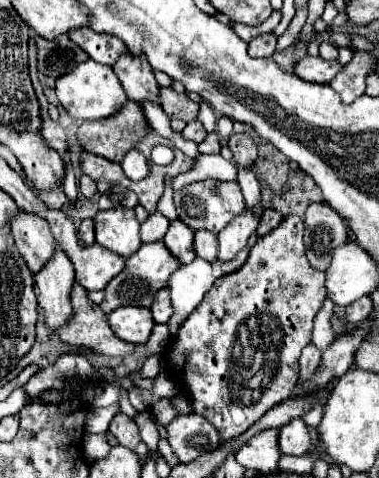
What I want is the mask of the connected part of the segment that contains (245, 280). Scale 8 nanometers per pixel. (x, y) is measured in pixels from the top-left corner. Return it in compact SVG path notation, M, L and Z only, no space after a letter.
M289 215L281 221L281 225L273 231L269 231L265 237L259 237L257 243L251 247L251 253L245 261L245 265L241 269L237 269L235 273L229 273L221 279L217 279L213 283L213 287L205 293L205 299L197 305L197 309L185 319L185 323L181 325L179 333L173 337L171 343L171 353L169 353L169 375L175 377L179 381L179 385L183 387L185 395L193 401L193 411L207 417L221 435L221 443L225 443L225 439L233 439L237 435L241 435L243 431L247 431L257 419L261 419L261 415L265 415L265 411L269 411L269 407L275 407L277 403L285 401L289 395L293 395L299 379L297 379L297 371L299 371L299 355L301 349L305 345L311 343L311 329L313 329L313 319L317 315L317 311L321 309L321 303L327 297L327 289L325 289L325 273L313 269L305 257L305 247L303 247L303 219L297 215Z

